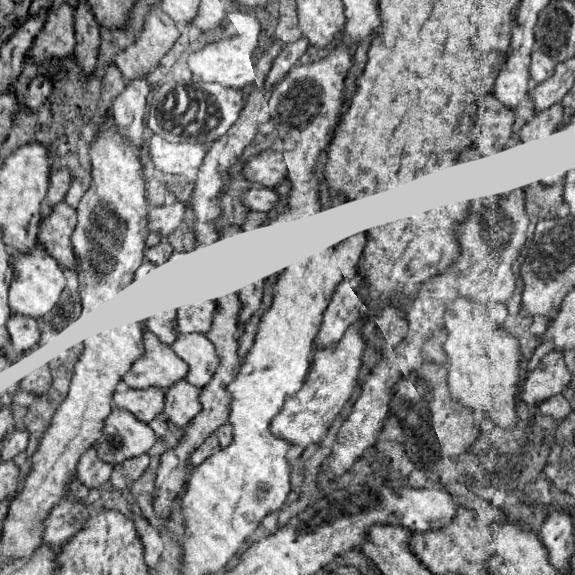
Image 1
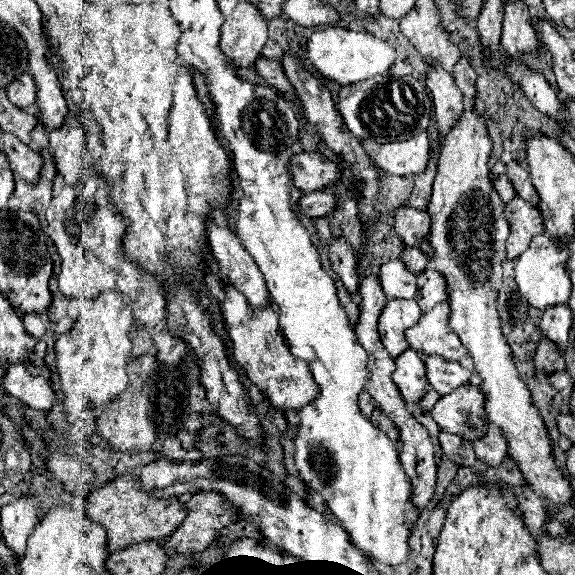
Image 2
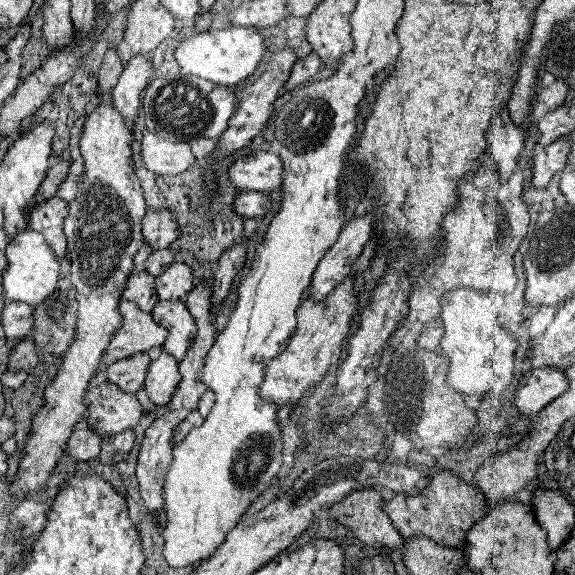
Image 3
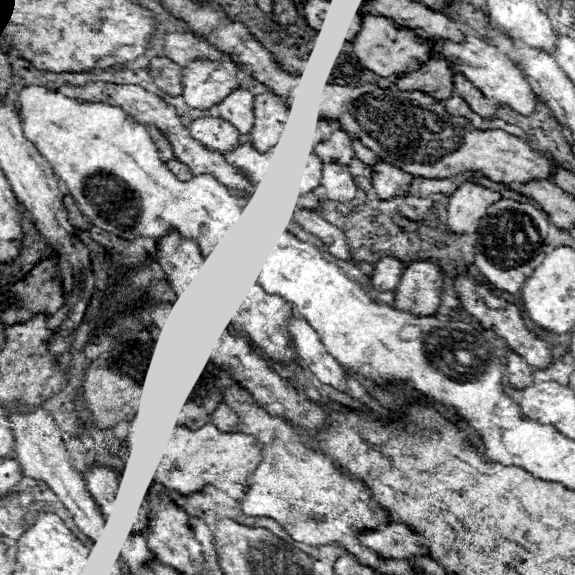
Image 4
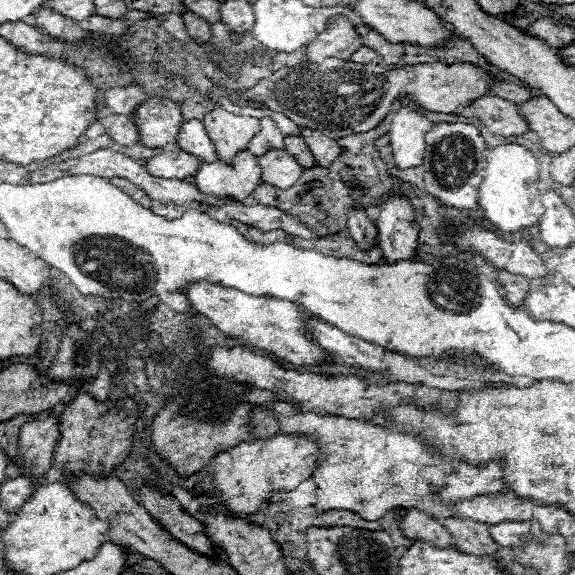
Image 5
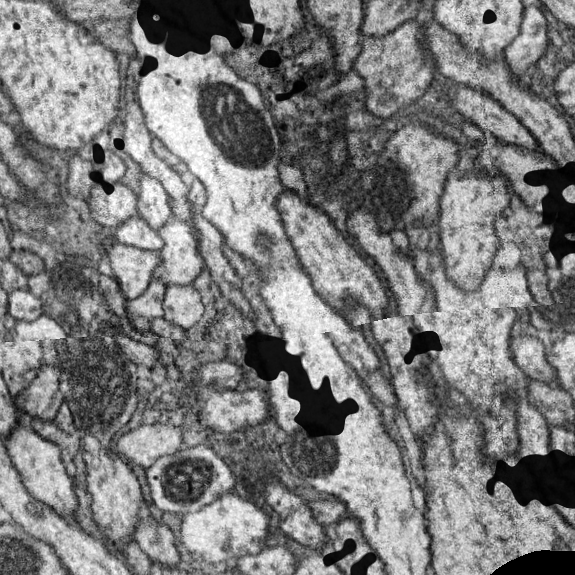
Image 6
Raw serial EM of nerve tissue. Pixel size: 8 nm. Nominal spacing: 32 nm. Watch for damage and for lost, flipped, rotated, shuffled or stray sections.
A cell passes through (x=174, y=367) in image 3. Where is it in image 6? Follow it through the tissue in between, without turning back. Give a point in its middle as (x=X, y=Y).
(x=155, y=206)

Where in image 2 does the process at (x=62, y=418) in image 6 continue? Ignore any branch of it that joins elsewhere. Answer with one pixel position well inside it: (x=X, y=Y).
(x=500, y=183)

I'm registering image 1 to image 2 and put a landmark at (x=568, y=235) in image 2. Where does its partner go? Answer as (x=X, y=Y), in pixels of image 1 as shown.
(x=11, y=242)

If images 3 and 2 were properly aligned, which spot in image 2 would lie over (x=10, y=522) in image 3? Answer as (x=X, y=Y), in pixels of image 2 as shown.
(x=564, y=522)

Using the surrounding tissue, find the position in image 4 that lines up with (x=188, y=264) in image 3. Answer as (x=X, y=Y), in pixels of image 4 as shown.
(x=351, y=203)

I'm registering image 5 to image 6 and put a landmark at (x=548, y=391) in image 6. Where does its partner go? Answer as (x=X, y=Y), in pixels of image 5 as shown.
(x=453, y=532)

